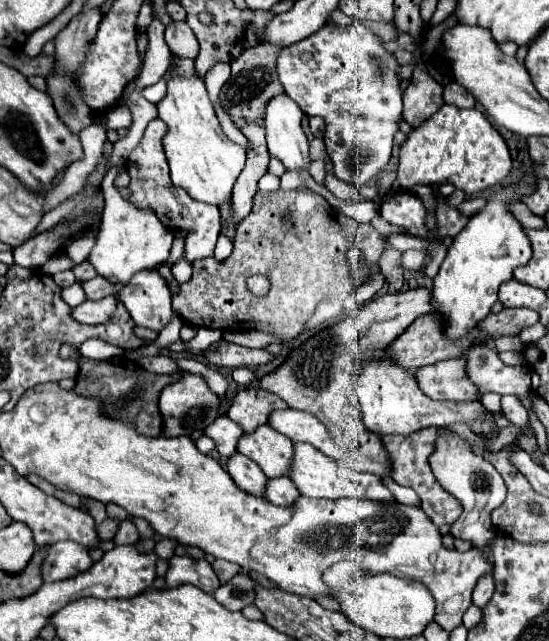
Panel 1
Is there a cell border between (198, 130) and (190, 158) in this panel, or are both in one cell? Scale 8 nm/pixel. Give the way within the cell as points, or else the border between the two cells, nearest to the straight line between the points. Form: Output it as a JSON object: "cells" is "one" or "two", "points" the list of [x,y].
{"cells":"one","points":[[191,144]]}

